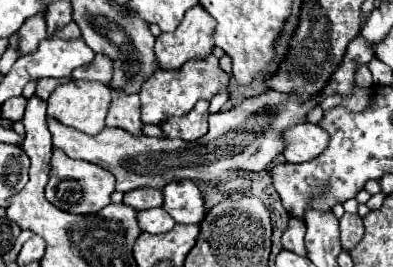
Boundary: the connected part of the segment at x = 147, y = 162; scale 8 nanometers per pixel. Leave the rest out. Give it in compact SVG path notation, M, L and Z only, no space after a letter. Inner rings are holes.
M358 35L348 43L348 49L342 61L338 63L328 83L316 97L302 103L294 91L292 93L280 93L274 89L264 91L256 97L244 99L238 107L212 115L210 131L196 141L132 135L118 127L104 127L104 131L100 131L96 137L90 137L82 131L76 131L54 119L48 119L52 143L54 147L64 149L66 155L70 155L72 159L84 159L108 169L116 177L116 191L122 191L122 193L144 189L144 187L162 189L166 183L180 181L180 179L212 181L212 179L228 177L230 191L246 189L252 174L268 169L270 163L284 151L284 137L282 137L284 129L298 123L306 123L308 111L314 107L320 107L320 103L330 95L352 97L354 89L358 89L356 85L358 65L370 63L372 59L376 59L372 51L374 51L374 43L368 43L362 35Z

